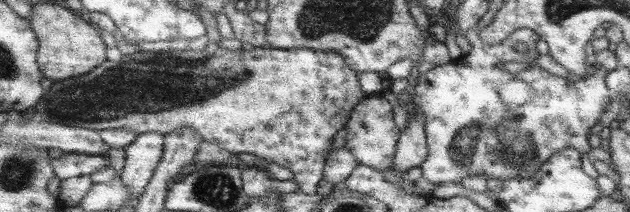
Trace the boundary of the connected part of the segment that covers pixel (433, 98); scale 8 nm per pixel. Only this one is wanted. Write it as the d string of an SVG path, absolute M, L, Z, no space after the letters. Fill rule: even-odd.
M476 25L470 27L462 37L470 45L470 53L458 61L452 61L442 67L434 67L426 71L424 75L414 73L410 77L410 109L416 109L424 117L424 133L426 133L426 145L428 145L428 155L420 163L422 179L432 183L434 187L438 183L448 183L448 181L460 181L462 177L470 175L484 175L490 183L494 181L504 181L504 179L516 179L522 171L530 171L532 175L540 169L542 163L546 163L554 153L558 151L578 151L582 155L588 155L590 149L594 147L594 137L590 135L590 129L600 121L600 117L606 113L606 107L612 107L610 103L614 101L612 91L606 87L606 79L600 81L598 71L590 77L578 79L574 83L568 83L564 77L556 77L546 73L544 69L538 69L534 65L534 59L538 57L536 53L536 41L538 35L534 31L522 29L514 31L502 41L500 45L484 45L478 39L478 29ZM518 45L524 45L526 53L518 53ZM498 63L528 63L530 67L516 73L516 81L524 81L530 85L532 99L520 105L518 109L508 109L506 103L500 99L496 93L494 81L498 79L498 71L492 71L494 65Z

